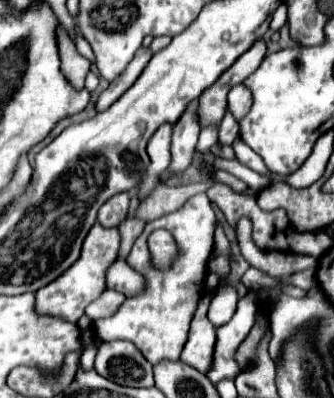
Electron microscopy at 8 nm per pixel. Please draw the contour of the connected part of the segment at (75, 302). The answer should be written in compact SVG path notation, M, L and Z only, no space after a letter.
M96 222L82 244L82 254L78 262L70 270L66 270L58 280L50 282L50 286L44 286L42 290L36 292L36 310L40 314L52 314L68 322L78 322L78 318L84 314L84 308L106 290L106 270L110 264L118 260L118 250L120 250L118 228L104 228Z

